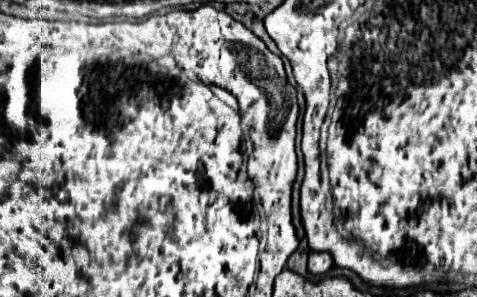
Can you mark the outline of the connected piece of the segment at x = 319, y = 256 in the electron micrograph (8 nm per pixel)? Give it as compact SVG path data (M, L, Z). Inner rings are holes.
M311 252L311 256L309 256L311 274L325 274L331 266L333 266L333 258L329 252Z

